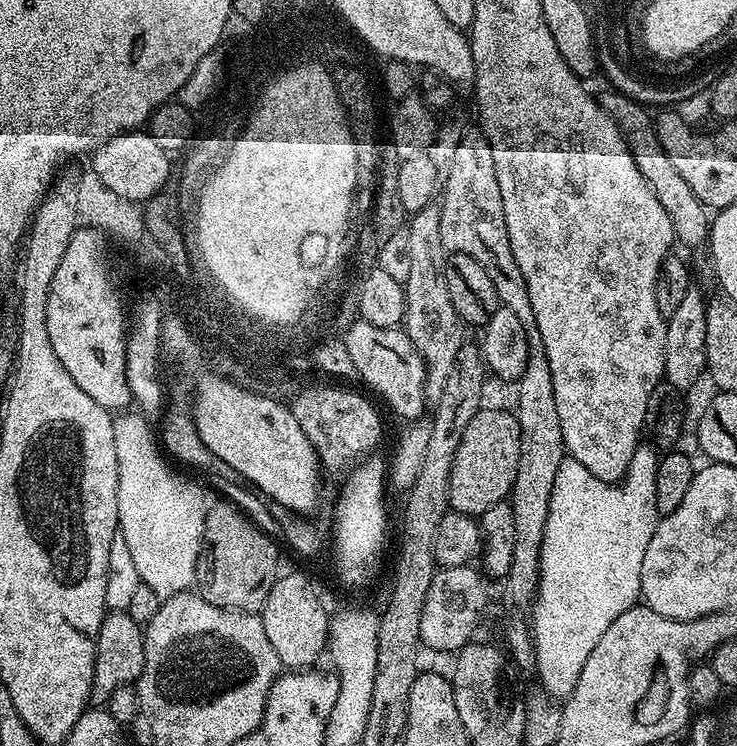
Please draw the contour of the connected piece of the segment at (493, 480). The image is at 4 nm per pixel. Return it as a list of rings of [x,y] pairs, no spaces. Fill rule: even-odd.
[[[481,407],[480,411],[474,414],[474,418],[470,418],[470,426],[466,426],[466,434],[462,434],[458,454],[454,454],[454,466],[450,470],[448,483],[448,502],[451,511],[479,518],[486,510],[490,510],[490,506],[507,501],[514,478],[518,474],[519,453],[520,427],[515,415],[511,411],[503,412],[500,408]]]

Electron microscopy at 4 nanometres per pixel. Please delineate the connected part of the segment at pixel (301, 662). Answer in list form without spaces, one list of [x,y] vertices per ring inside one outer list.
[[[300,572],[277,575],[274,586],[259,613],[262,626],[266,626],[266,638],[274,646],[281,665],[288,670],[308,670],[328,647],[330,612],[324,609],[316,588]]]

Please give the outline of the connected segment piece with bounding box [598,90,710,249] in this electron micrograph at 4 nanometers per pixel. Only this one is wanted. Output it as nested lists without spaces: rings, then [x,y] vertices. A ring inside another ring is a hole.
[[[607,91],[599,93],[598,96],[602,110],[606,110],[608,117],[620,127],[620,133],[624,135],[624,141],[628,143],[628,149],[638,170],[642,172],[642,178],[646,178],[658,202],[662,202],[662,210],[670,214],[670,222],[676,231],[676,240],[684,243],[688,248],[703,249],[708,243],[709,209],[705,208],[704,203],[694,194],[694,190],[690,190],[682,174],[674,170],[674,162],[670,162],[670,154],[662,150],[662,142],[658,142],[653,113],[648,113],[651,111],[645,105],[626,98],[620,92]]]

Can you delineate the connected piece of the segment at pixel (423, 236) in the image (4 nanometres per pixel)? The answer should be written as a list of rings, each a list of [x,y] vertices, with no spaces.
[[[439,203],[411,213],[406,224],[406,239],[410,250],[410,278],[404,285],[404,319],[402,330],[414,342],[424,360],[424,395],[434,402],[446,390],[446,378],[458,358],[460,345],[465,343],[465,325],[460,319],[454,302],[450,302],[450,286],[446,282],[449,253],[442,246],[442,229],[439,225]]]

